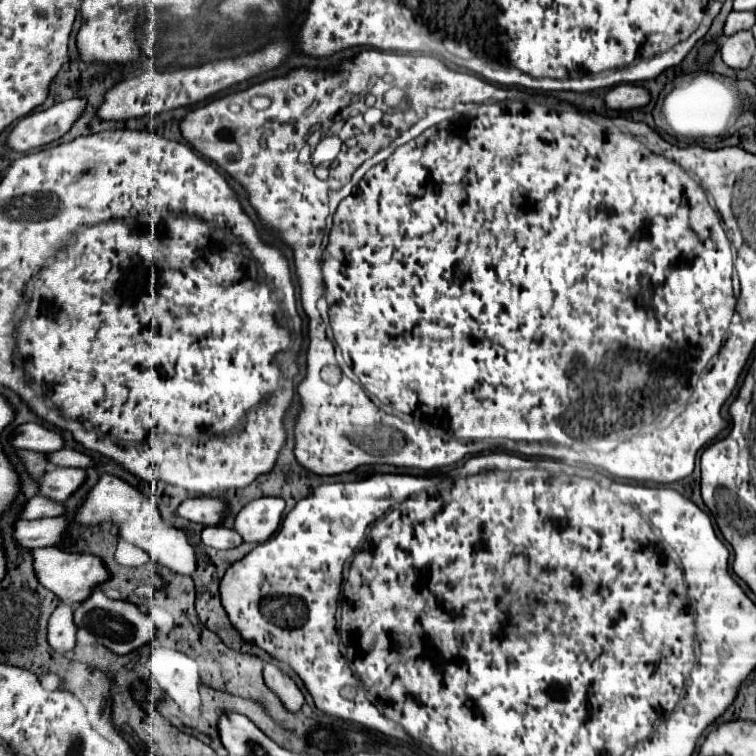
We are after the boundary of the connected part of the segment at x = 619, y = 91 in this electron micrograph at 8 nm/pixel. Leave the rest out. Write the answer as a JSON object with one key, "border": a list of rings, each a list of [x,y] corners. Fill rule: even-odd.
{"border":[[[617,85],[611,87],[605,95],[605,105],[609,109],[635,109],[635,107],[643,107],[649,103],[649,93],[647,89],[639,87],[639,85]]]}

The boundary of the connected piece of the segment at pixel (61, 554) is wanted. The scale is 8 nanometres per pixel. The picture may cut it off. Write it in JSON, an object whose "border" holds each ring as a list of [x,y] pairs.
{"border":[[[41,547],[31,549],[33,571],[43,587],[53,591],[63,601],[73,601],[75,605],[81,599],[87,599],[91,591],[109,577],[105,567],[101,567],[101,559],[93,559],[93,555],[69,555],[67,551],[57,551],[57,547]]]}

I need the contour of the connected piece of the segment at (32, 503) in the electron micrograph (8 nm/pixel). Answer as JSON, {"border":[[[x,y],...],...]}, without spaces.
{"border":[[[33,495],[21,507],[21,519],[41,519],[41,517],[59,517],[63,515],[63,505],[45,499],[43,495]]]}

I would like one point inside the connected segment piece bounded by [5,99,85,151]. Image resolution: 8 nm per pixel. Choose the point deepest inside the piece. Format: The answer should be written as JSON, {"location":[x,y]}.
{"location":[39,128]}

